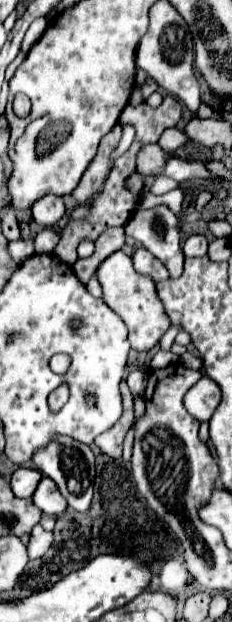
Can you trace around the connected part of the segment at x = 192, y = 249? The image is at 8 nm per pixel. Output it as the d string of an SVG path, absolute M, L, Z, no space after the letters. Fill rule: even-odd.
M191 235L185 245L183 245L183 253L187 257L201 257L207 253L207 239L203 235Z

